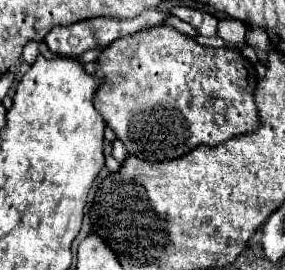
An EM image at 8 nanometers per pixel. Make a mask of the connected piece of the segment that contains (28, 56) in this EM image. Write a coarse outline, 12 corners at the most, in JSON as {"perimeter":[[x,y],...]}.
{"perimeter":[[28,43],[22,57],[32,65],[38,55],[54,57],[44,43]]}

